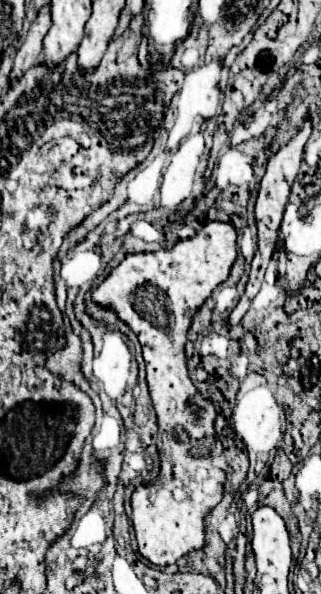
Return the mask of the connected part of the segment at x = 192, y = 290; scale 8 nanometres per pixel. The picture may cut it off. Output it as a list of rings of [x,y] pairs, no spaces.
[[[207,222],[195,236],[175,242],[173,248],[127,254],[91,294],[137,334],[143,348],[147,386],[159,418],[161,470],[151,482],[135,486],[131,508],[139,554],[157,566],[175,564],[177,558],[205,546],[203,520],[223,496],[225,472],[211,462],[213,454],[223,450],[221,442],[215,442],[215,408],[191,384],[183,346],[191,316],[229,276],[237,258],[235,238],[231,224]]]

